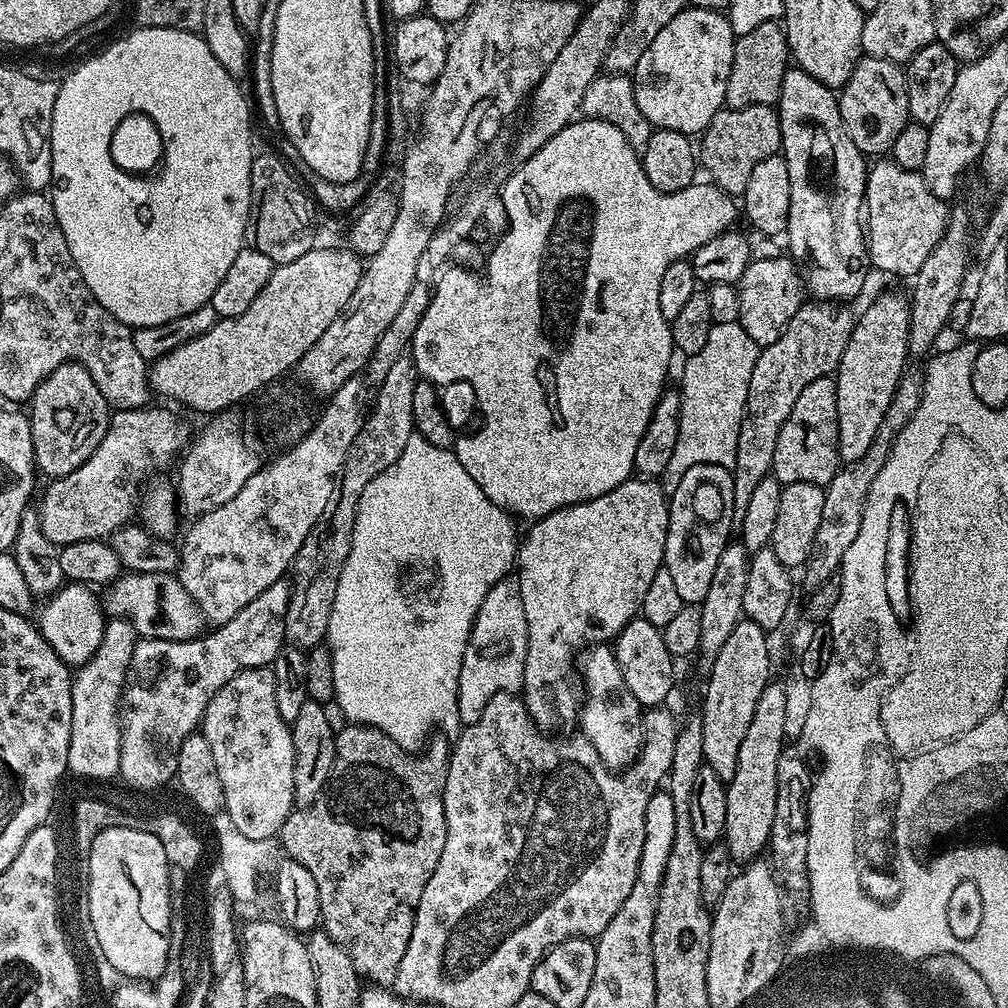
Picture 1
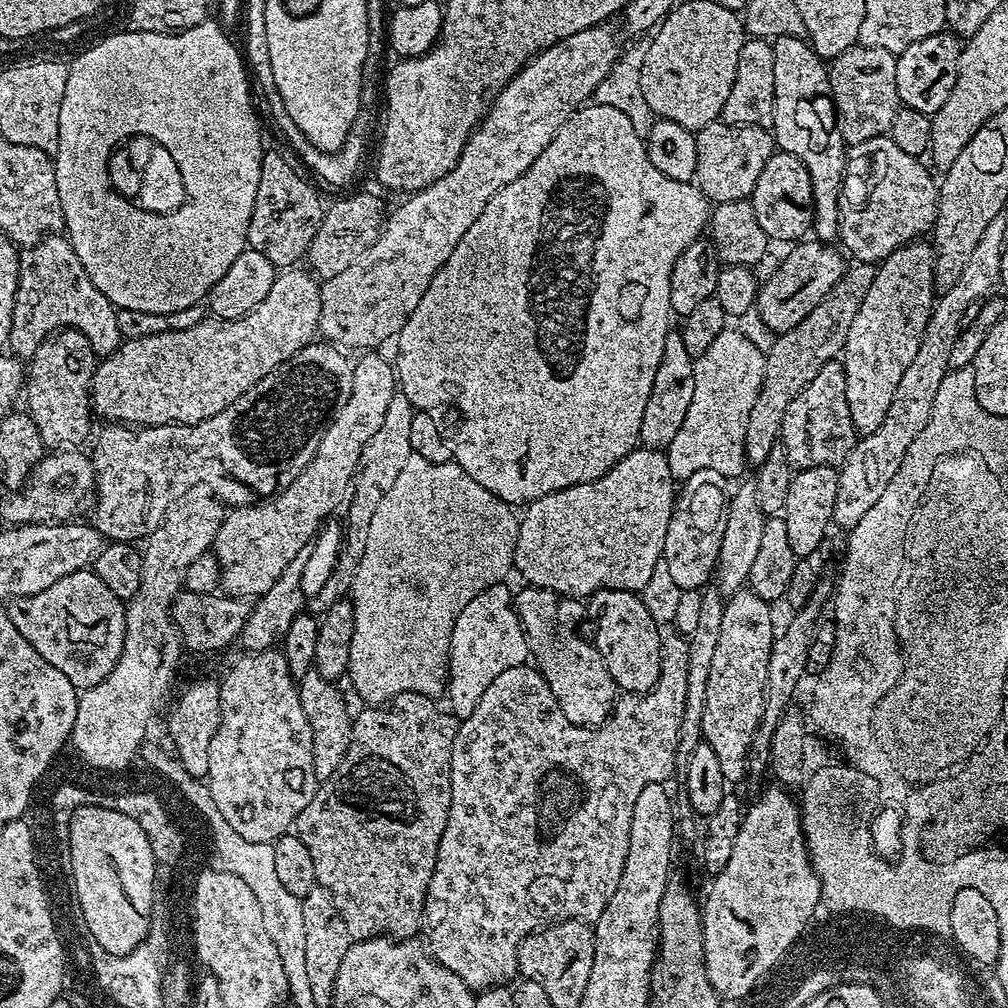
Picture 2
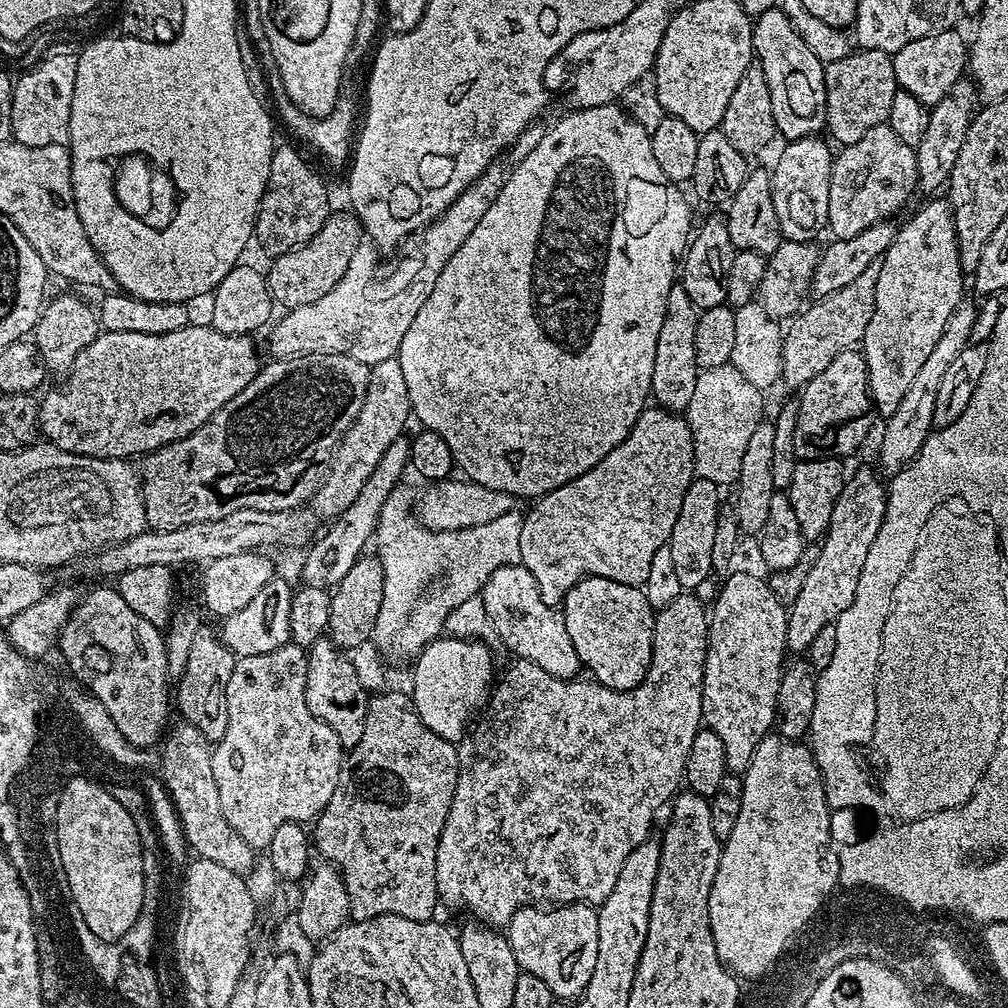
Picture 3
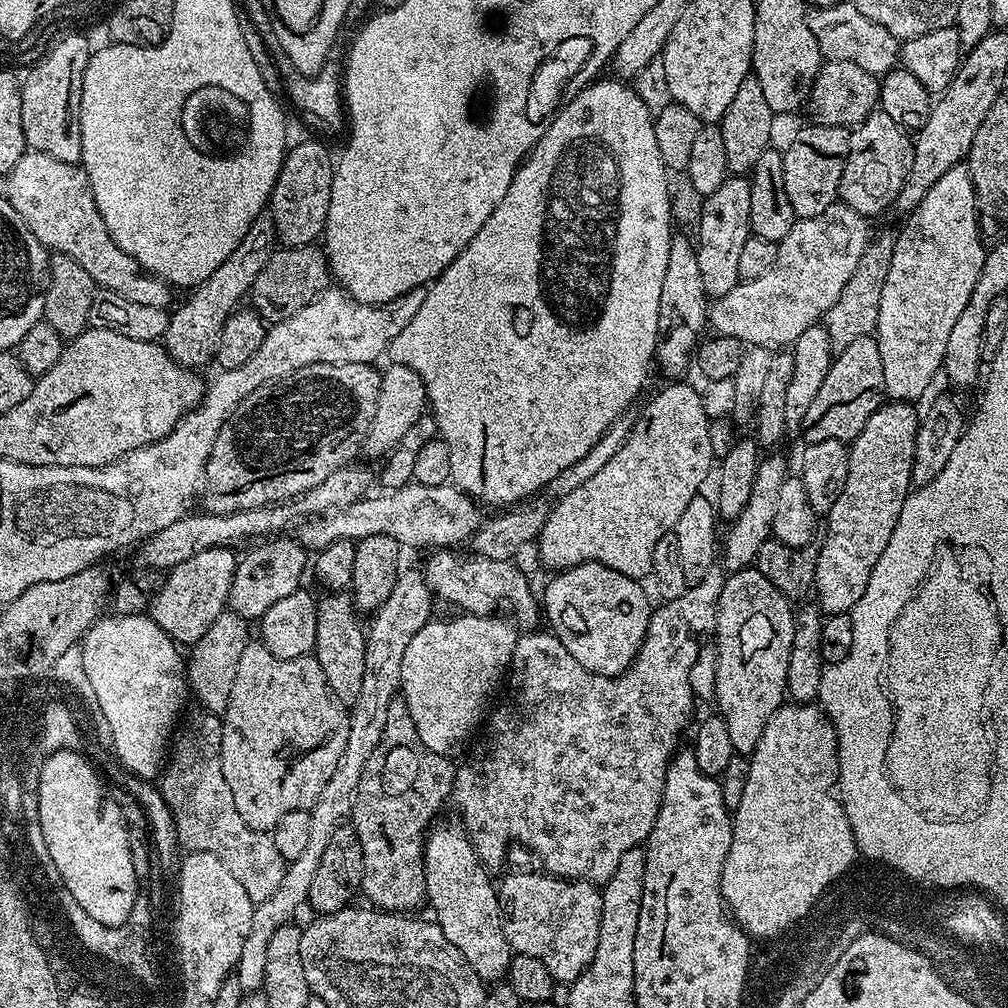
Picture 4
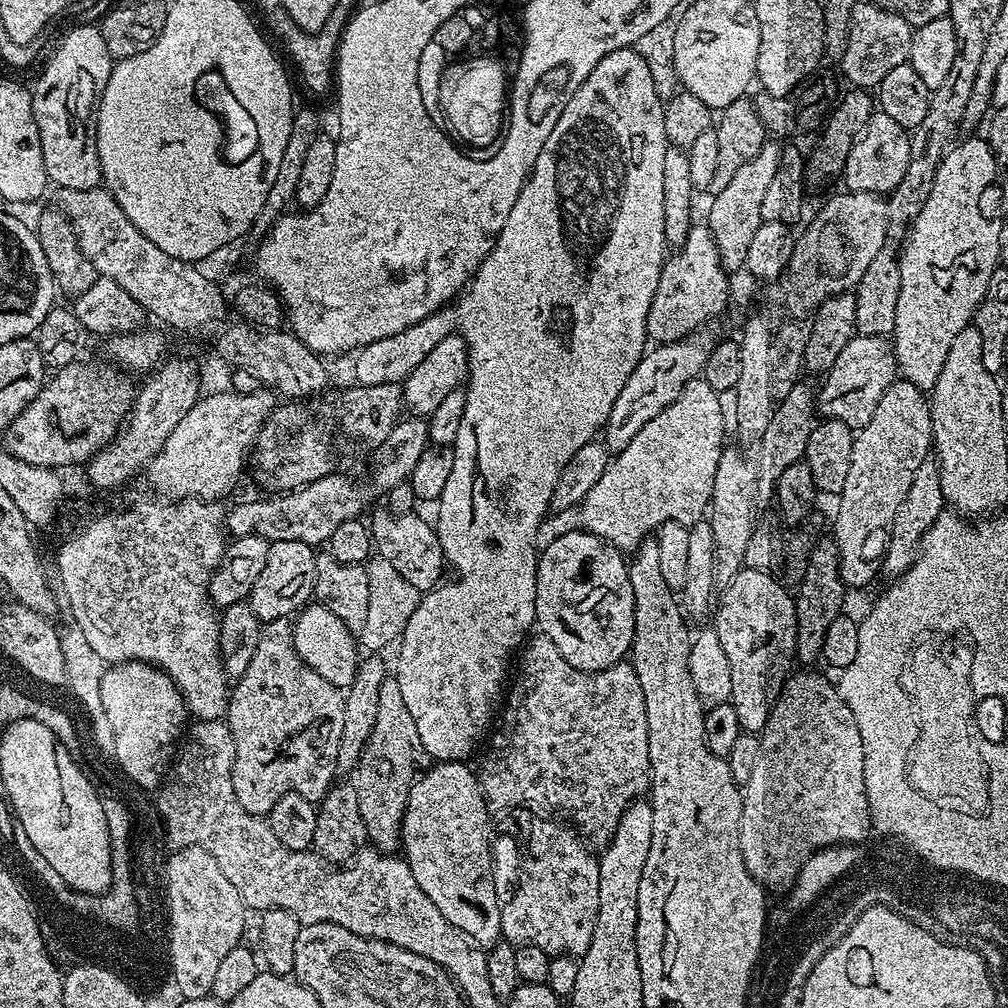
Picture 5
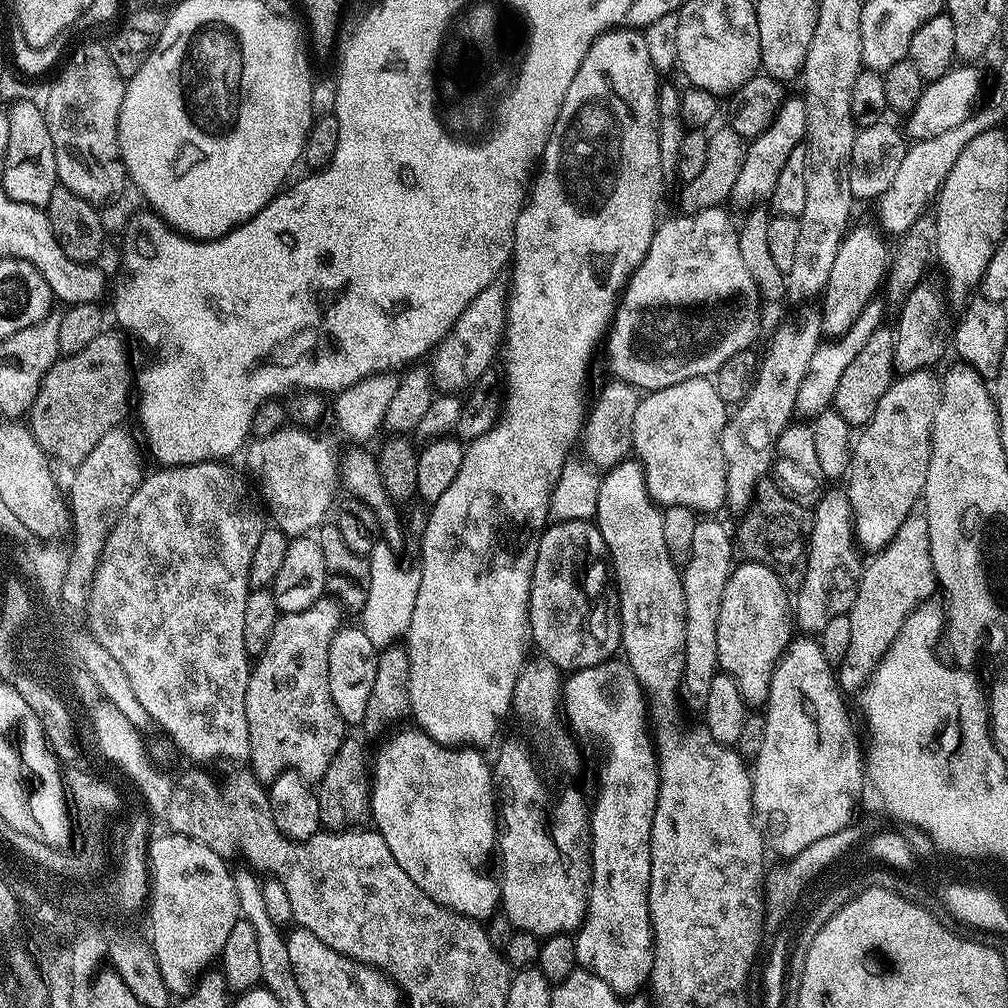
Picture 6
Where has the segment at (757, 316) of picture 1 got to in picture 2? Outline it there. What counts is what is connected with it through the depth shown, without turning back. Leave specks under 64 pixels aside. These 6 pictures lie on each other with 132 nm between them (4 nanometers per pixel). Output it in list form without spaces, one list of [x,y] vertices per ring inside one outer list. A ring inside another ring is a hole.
[[[815,238],[805,239],[797,243],[778,270],[759,285],[755,310],[773,334],[798,326],[798,322],[802,322],[802,318],[806,318],[806,314],[810,314],[830,290],[834,290],[846,270],[845,257],[837,252],[829,243]]]

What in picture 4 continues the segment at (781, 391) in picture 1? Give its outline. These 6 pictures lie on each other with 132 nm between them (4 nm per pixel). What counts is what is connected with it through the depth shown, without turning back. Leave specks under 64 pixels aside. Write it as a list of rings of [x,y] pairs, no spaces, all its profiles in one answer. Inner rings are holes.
[[[893,231],[884,232],[881,236],[873,235],[869,239],[854,274],[850,274],[850,282],[846,282],[842,294],[838,294],[838,302],[834,302],[834,306],[830,306],[824,315],[822,327],[828,331],[833,349],[845,348],[850,346],[850,342],[875,333],[878,302],[882,302],[882,286],[886,286],[886,274],[890,274],[890,258],[894,258],[896,238],[897,233]]]

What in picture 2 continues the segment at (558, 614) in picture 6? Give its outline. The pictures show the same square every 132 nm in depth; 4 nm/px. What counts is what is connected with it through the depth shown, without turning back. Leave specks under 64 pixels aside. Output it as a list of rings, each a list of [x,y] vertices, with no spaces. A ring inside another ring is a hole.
[[[601,590],[587,601],[586,608],[592,612],[600,612],[596,616],[596,637],[594,643],[602,662],[606,662],[606,670],[610,670],[610,678],[614,678],[617,689],[624,694],[643,694],[649,692],[658,682],[660,673],[660,641],[662,632],[650,618],[650,610],[646,610],[643,599],[635,592],[622,590]]]

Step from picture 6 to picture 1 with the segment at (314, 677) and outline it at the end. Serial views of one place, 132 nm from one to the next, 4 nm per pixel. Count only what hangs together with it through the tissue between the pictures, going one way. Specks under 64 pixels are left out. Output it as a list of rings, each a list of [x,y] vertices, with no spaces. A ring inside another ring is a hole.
[[[271,667],[246,669],[230,678],[230,682],[210,698],[204,711],[202,731],[218,766],[224,795],[223,811],[228,812],[240,833],[250,839],[271,841],[279,837],[286,818],[294,811],[294,738],[291,727],[282,714],[278,714]]]

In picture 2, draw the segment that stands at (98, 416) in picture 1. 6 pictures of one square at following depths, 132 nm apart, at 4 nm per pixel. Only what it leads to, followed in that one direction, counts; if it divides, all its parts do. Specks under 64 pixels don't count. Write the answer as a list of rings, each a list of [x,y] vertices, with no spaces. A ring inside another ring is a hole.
[[[66,328],[49,336],[26,364],[27,415],[31,416],[38,434],[42,434],[45,449],[52,452],[71,452],[81,447],[94,421],[92,406],[92,373],[98,357],[84,334]]]

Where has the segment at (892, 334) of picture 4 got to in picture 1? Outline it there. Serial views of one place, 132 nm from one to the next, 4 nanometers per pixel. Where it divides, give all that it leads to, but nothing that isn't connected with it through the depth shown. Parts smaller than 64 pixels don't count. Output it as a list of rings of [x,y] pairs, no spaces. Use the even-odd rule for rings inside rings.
[[[884,292],[855,321],[850,342],[836,367],[836,397],[838,398],[838,450],[844,464],[858,462],[870,450],[882,418],[894,398],[894,390],[906,371],[910,303],[907,295]]]

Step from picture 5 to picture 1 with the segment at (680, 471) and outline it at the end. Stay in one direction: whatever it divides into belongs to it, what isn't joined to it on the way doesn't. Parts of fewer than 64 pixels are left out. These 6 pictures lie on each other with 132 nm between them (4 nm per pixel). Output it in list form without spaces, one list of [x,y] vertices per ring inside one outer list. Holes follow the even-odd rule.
[[[629,478],[623,480],[614,490],[610,490],[598,498],[554,510],[550,514],[540,517],[529,528],[532,529],[525,536],[523,533],[522,539],[519,541],[515,563],[518,572],[520,568],[518,581],[521,586],[523,609],[526,612],[526,626],[528,627],[528,649],[526,650],[522,699],[524,705],[528,707],[530,718],[536,723],[536,727],[541,732],[545,734],[568,734],[577,727],[578,717],[582,711],[577,689],[576,692],[572,689],[572,684],[568,681],[568,675],[574,672],[574,665],[577,663],[578,653],[581,649],[593,644],[608,644],[615,641],[616,635],[631,620],[637,619],[638,613],[643,609],[646,589],[649,588],[650,581],[654,579],[654,574],[658,574],[658,570],[664,562],[666,534],[668,533],[668,500],[655,479]]]

